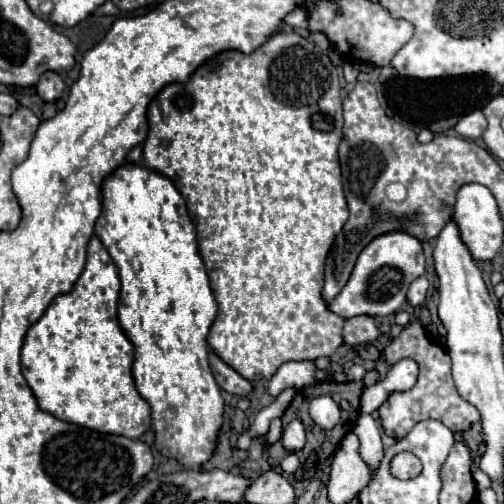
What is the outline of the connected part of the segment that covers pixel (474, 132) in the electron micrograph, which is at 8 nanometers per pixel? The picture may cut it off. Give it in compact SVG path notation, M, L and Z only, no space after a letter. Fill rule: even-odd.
M473 111L469 115L465 115L457 125L455 125L455 131L465 137L465 139L477 139L483 135L483 131L487 129L487 121L483 117L481 111Z

